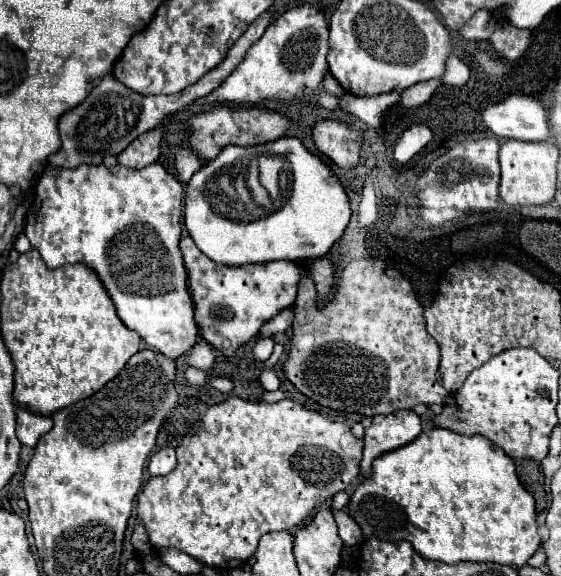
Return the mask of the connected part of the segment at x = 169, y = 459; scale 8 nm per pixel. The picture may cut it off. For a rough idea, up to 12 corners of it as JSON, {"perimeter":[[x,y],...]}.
{"perimeter":[[160,448],[148,462],[148,474],[164,476],[176,466],[174,448]]}

